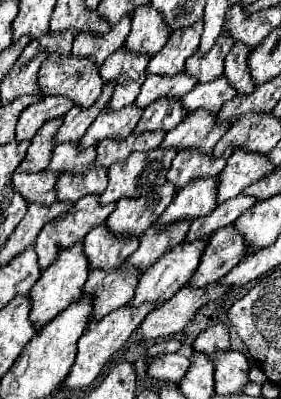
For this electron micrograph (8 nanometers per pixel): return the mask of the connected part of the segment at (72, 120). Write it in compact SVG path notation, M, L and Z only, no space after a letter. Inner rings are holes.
M113 83L103 87L103 93L99 95L99 99L89 109L81 109L81 107L75 105L63 117L63 125L59 127L59 133L53 137L53 143L55 145L61 145L61 143L79 143L81 137L85 135L85 131L89 129L89 125L95 121L95 117L107 107L111 95L113 95Z

